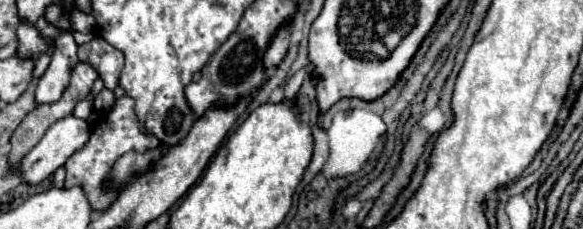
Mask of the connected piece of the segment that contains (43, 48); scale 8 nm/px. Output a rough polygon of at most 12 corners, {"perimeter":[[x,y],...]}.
{"perimeter":[[20,20],[16,56],[38,60],[50,42],[38,28]]}

